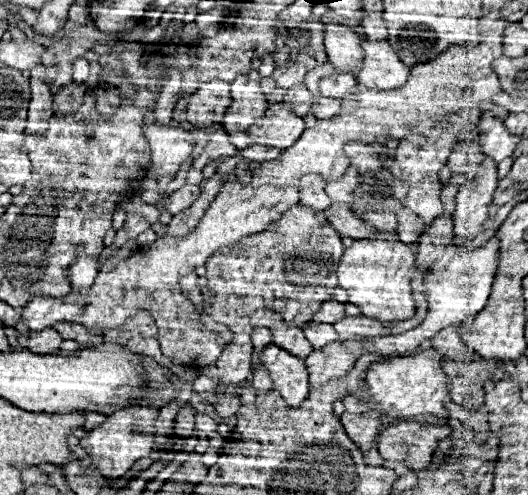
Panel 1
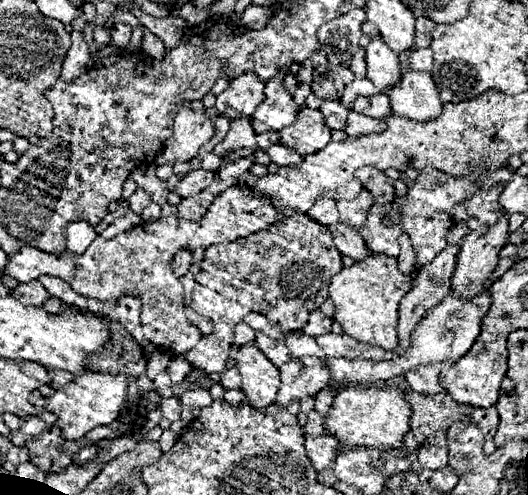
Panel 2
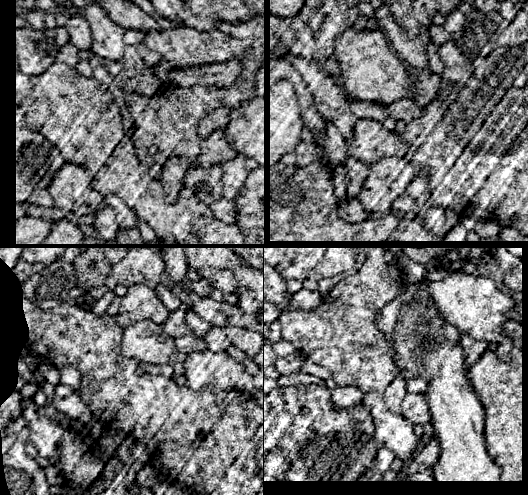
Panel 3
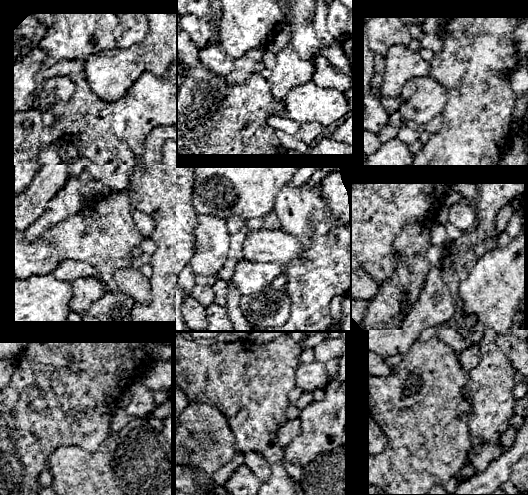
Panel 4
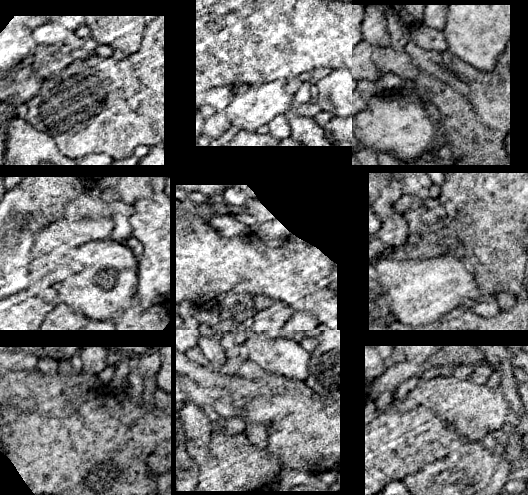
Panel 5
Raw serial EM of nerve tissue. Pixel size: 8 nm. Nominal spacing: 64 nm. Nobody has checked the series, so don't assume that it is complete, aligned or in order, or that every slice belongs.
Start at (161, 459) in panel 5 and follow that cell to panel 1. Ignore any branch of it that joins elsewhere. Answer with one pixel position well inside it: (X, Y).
(354, 405)

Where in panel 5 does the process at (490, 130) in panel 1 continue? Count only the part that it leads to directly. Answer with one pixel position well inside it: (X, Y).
(154, 227)

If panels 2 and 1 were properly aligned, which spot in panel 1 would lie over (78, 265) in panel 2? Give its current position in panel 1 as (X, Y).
(86, 305)

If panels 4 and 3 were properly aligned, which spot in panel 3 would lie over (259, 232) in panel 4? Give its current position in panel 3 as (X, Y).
(27, 216)

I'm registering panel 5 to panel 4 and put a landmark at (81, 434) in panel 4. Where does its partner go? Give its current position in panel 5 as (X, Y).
(157, 34)

